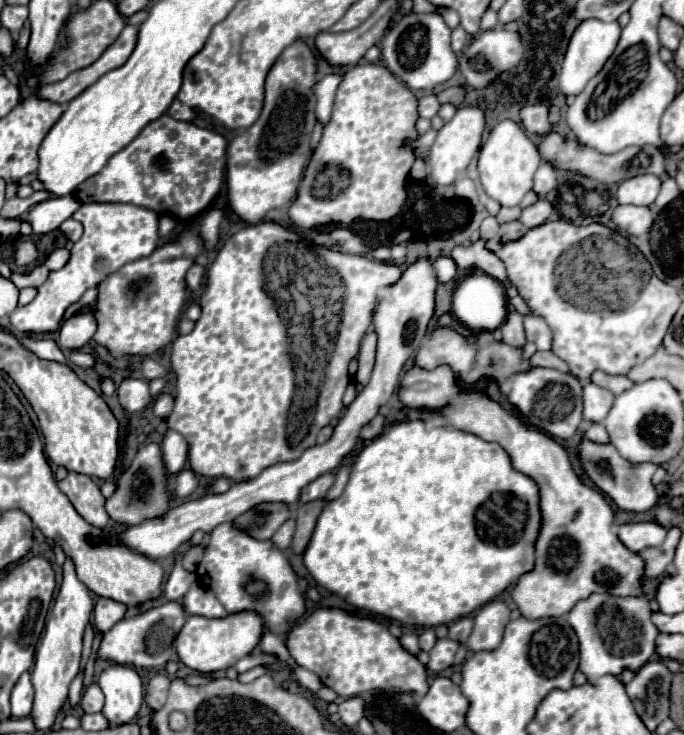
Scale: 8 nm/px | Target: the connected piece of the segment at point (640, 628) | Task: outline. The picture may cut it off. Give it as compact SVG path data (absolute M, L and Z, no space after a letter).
M607 592L591 594L587 600L579 600L571 608L567 622L579 638L579 670L591 684L603 674L619 676L625 668L639 670L655 652L657 628L651 622L651 610L643 596L611 596Z

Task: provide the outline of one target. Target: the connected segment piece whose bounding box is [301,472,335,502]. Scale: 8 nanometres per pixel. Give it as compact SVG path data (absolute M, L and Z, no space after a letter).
M327 472L327 474L319 476L317 480L313 480L311 484L307 484L301 490L301 502L309 502L309 500L315 500L315 498L323 498L327 494L327 490L331 488L333 482L335 482L335 474L333 472Z

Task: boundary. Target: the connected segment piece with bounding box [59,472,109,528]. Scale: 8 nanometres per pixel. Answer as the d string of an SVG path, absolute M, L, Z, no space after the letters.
M69 472L67 478L59 482L59 488L71 500L79 516L87 520L91 526L103 528L103 524L109 524L109 516L103 508L105 498L101 496L97 484L89 476Z

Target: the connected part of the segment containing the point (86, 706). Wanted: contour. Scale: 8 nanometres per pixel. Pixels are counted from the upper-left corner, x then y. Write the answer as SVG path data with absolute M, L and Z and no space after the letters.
M89 684L89 686L83 690L83 698L81 698L79 706L83 708L85 714L93 714L93 712L101 712L103 700L105 700L105 696L103 696L101 688L99 688L97 684Z

